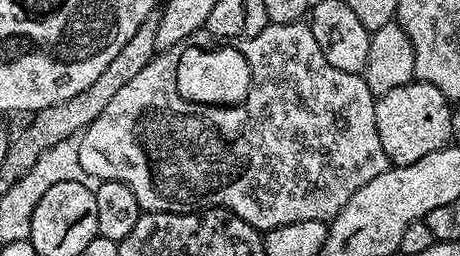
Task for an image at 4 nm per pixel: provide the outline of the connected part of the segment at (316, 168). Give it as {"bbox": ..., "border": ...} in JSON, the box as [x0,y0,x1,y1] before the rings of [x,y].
{"bbox":[82,52,389,232],"border":[[[164,52],[156,54],[129,85],[124,85],[117,92],[117,97],[105,105],[105,109],[98,117],[91,122],[91,126],[82,132],[82,136],[87,139],[87,147],[95,147],[111,167],[115,167],[115,155],[122,151],[126,159],[133,159],[135,156],[142,156],[145,160],[146,170],[151,172],[152,181],[158,187],[163,187],[167,195],[175,195],[175,199],[187,199],[187,203],[204,203],[207,209],[211,209],[211,199],[215,199],[215,209],[226,209],[237,217],[241,217],[250,227],[258,229],[260,232],[269,232],[274,227],[289,225],[297,221],[313,221],[322,219],[330,221],[335,218],[335,214],[341,210],[373,177],[385,173],[389,166],[389,160],[385,149],[381,149],[381,137],[377,137],[377,121],[375,120],[375,101],[376,96],[372,95],[367,88],[367,83],[363,80],[362,74],[353,71],[342,71],[336,67],[331,67],[328,63],[323,67],[323,75],[319,73],[305,73],[305,71],[289,71],[289,75],[281,75],[277,83],[249,83],[246,88],[246,98],[238,105],[232,106],[224,115],[211,115],[213,113],[210,106],[201,103],[193,103],[181,95],[178,89],[178,56],[174,52]]]}

